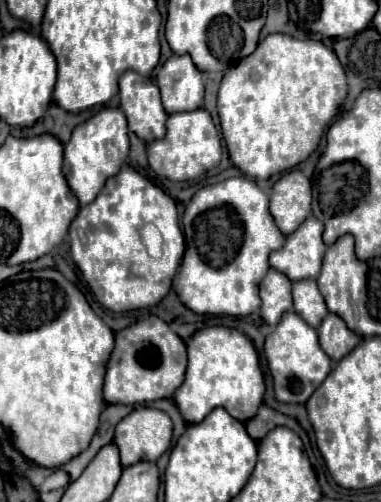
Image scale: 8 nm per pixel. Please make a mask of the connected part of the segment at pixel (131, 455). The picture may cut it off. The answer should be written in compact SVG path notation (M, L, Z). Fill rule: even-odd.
M137 408L117 424L113 442L119 446L121 466L125 468L141 460L155 462L171 446L171 436L169 414L155 408Z

